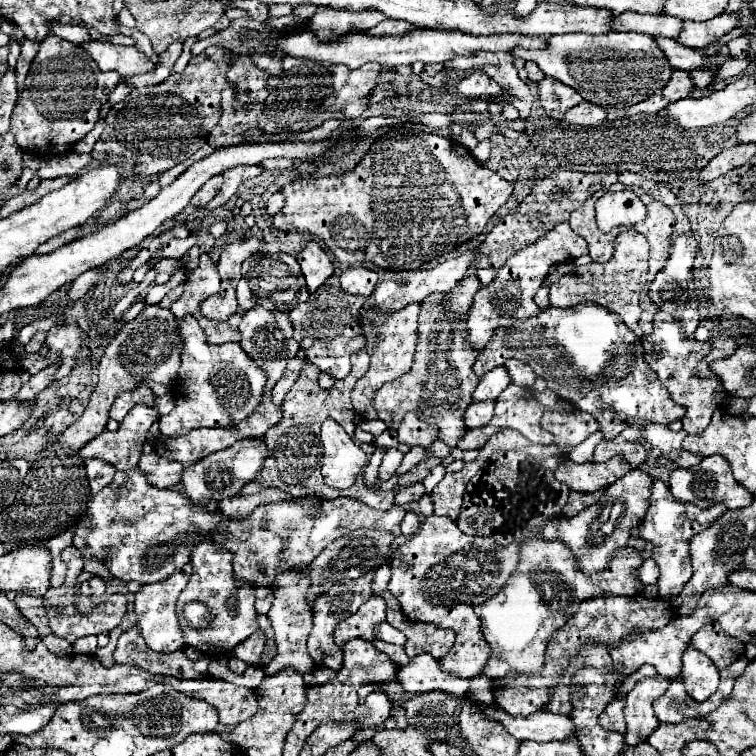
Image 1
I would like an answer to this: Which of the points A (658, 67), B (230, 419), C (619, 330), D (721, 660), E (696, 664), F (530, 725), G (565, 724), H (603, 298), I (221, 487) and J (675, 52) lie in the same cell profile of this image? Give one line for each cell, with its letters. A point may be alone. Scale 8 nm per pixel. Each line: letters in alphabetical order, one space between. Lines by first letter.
A
B
C
D
E
F G
H
I
J

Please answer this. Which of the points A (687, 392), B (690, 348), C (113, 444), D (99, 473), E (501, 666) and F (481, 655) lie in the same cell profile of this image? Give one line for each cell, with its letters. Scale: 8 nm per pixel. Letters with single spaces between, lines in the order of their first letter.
A B
C
D
E
F

